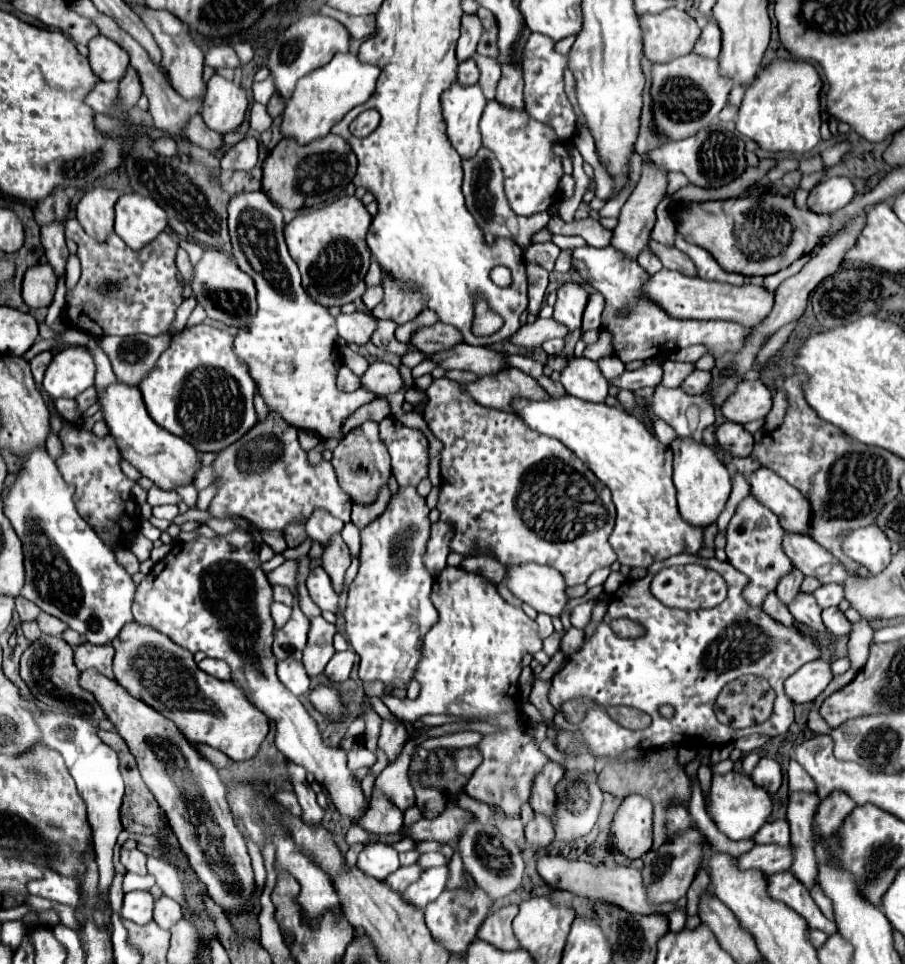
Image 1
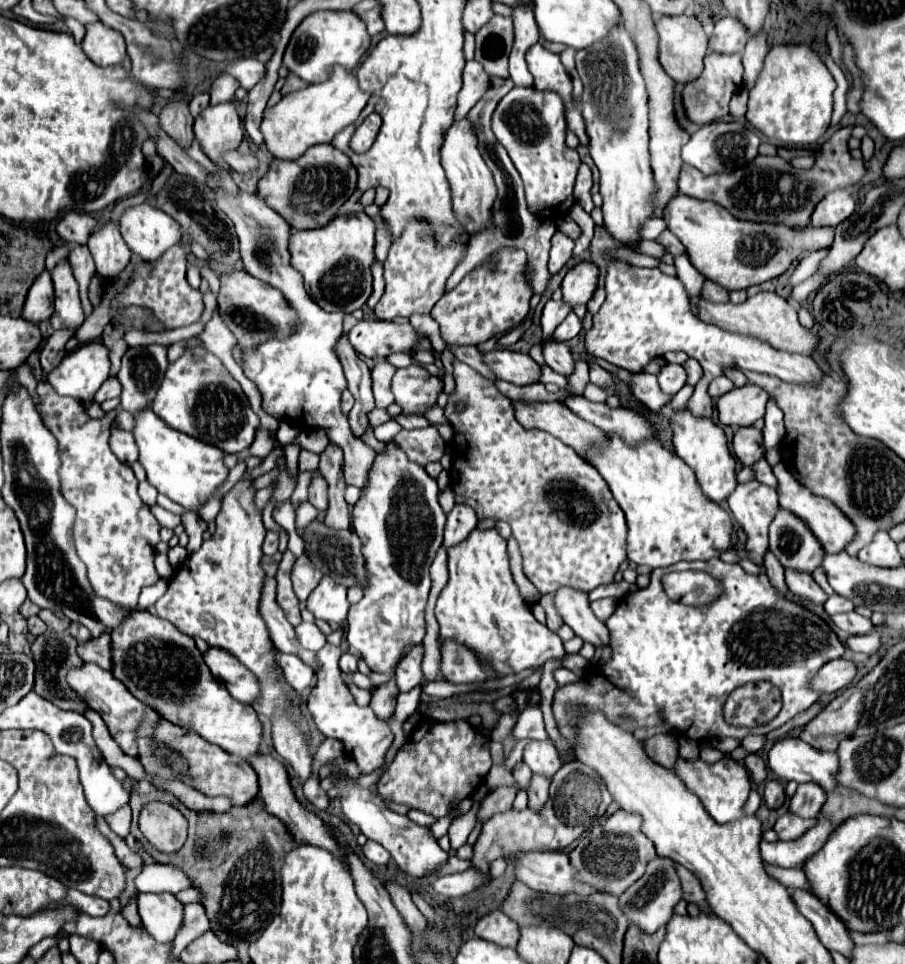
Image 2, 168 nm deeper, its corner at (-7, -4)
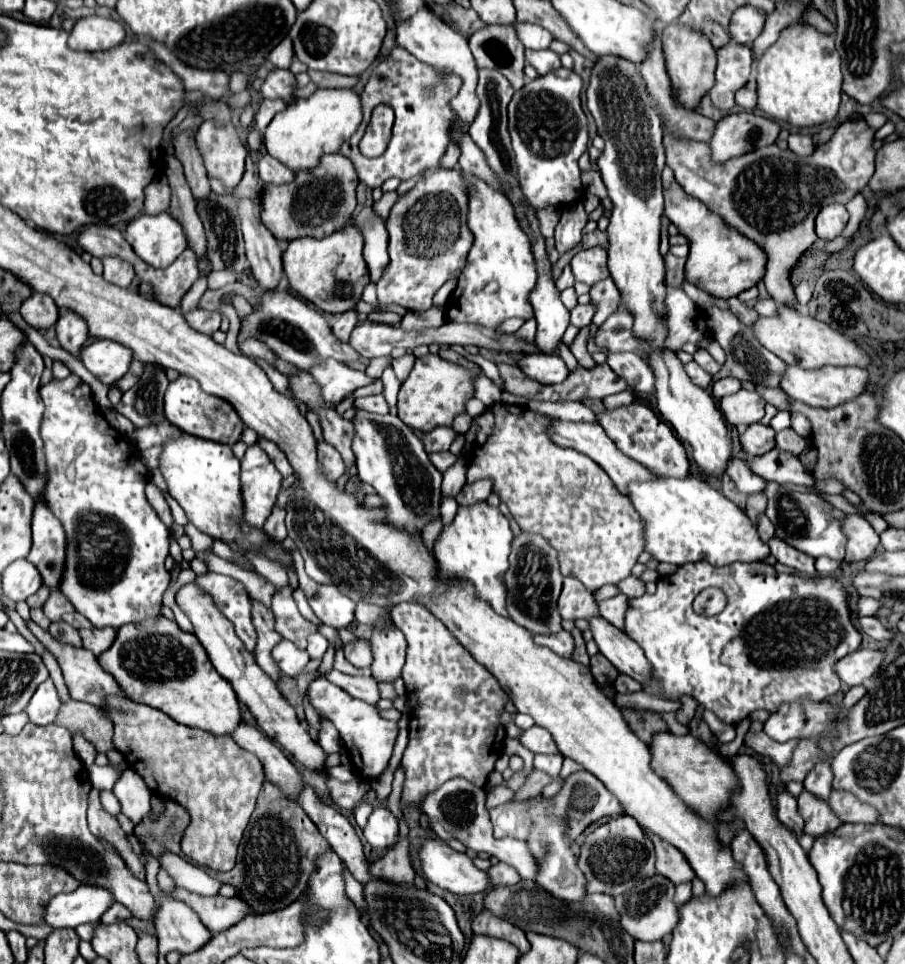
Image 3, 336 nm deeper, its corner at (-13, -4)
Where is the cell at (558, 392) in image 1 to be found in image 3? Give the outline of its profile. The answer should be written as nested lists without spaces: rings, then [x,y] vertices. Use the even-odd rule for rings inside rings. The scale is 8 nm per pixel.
[[[631,403],[629,407],[619,407],[613,411],[605,411],[597,415],[599,425],[605,429],[605,433],[613,439],[613,443],[631,459],[639,461],[643,467],[647,467],[651,473],[659,477],[689,477],[691,463],[685,451],[685,445],[673,435],[671,427],[667,427],[665,421],[661,421],[649,407],[641,403]]]

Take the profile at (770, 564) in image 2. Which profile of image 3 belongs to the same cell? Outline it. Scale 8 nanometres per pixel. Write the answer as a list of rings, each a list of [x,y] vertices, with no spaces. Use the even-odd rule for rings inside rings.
[[[759,513],[759,517],[757,517],[757,531],[759,531],[759,537],[761,537],[765,543],[775,535],[773,523],[767,519],[765,513]]]

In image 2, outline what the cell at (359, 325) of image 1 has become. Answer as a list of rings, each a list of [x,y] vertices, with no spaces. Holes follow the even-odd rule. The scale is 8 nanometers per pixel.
[[[379,319],[359,321],[357,325],[351,327],[347,337],[353,349],[365,357],[377,357],[377,355],[387,357],[391,353],[407,351],[413,349],[413,345],[419,339],[419,335],[413,331],[409,323],[399,325],[393,321],[379,321]]]

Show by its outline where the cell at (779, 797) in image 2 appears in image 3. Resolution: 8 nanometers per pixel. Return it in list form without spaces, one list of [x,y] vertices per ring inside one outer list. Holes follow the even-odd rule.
[[[783,791],[779,797],[777,797],[777,817],[797,835],[797,837],[803,837],[805,831],[805,823],[803,823],[803,817],[799,815],[797,811],[797,799],[791,797],[787,791]]]

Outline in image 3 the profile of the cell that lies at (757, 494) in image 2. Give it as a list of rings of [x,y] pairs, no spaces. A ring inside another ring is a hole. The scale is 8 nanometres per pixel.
[[[731,457],[729,459],[729,465],[727,465],[727,475],[735,481],[737,489],[743,493],[743,495],[751,495],[751,493],[757,493],[757,491],[763,491],[765,489],[765,481],[755,475],[741,459],[737,457]]]

